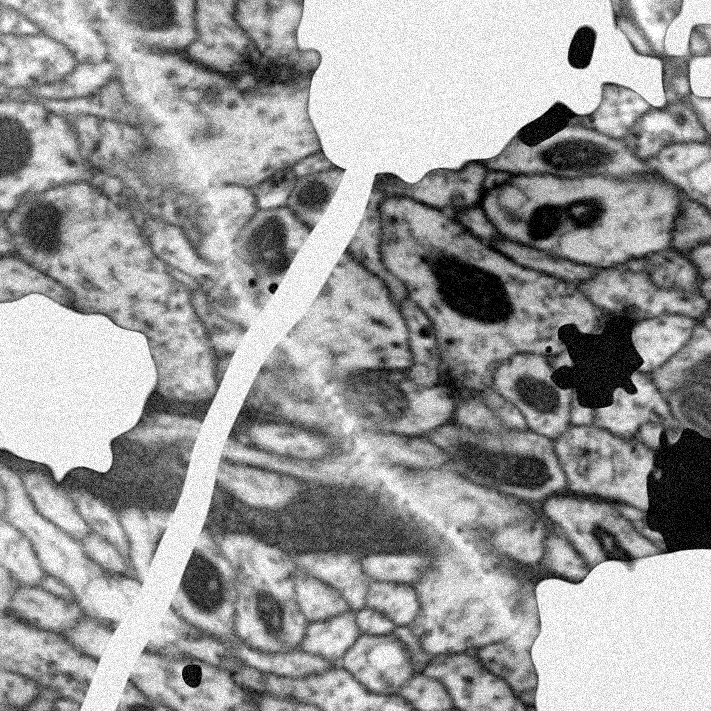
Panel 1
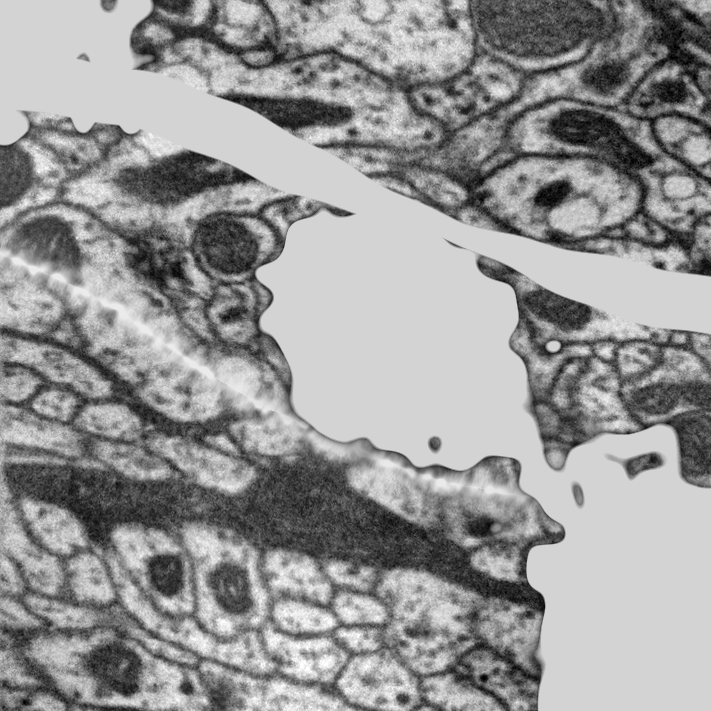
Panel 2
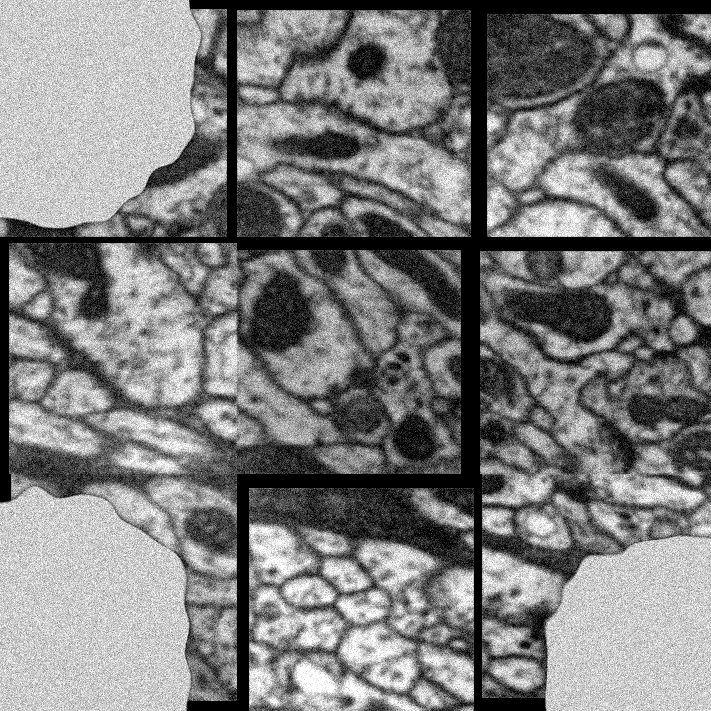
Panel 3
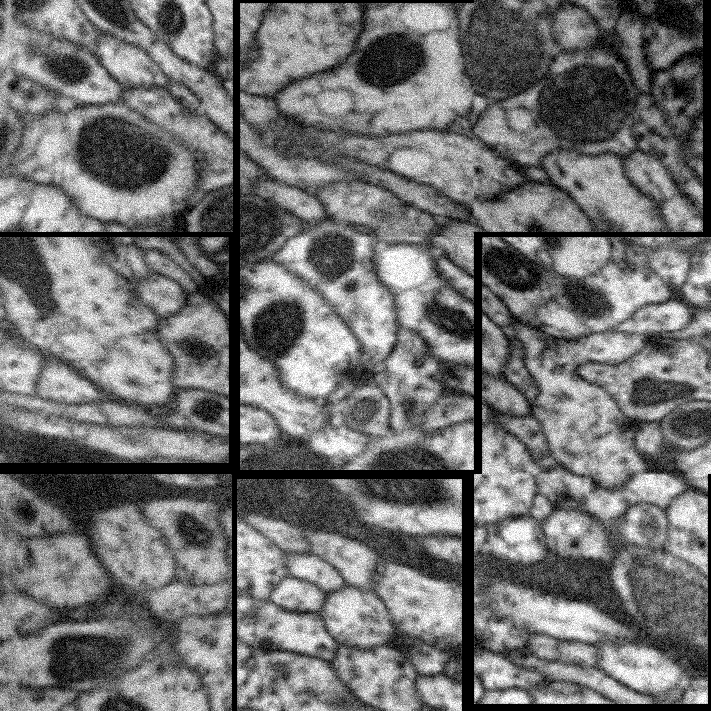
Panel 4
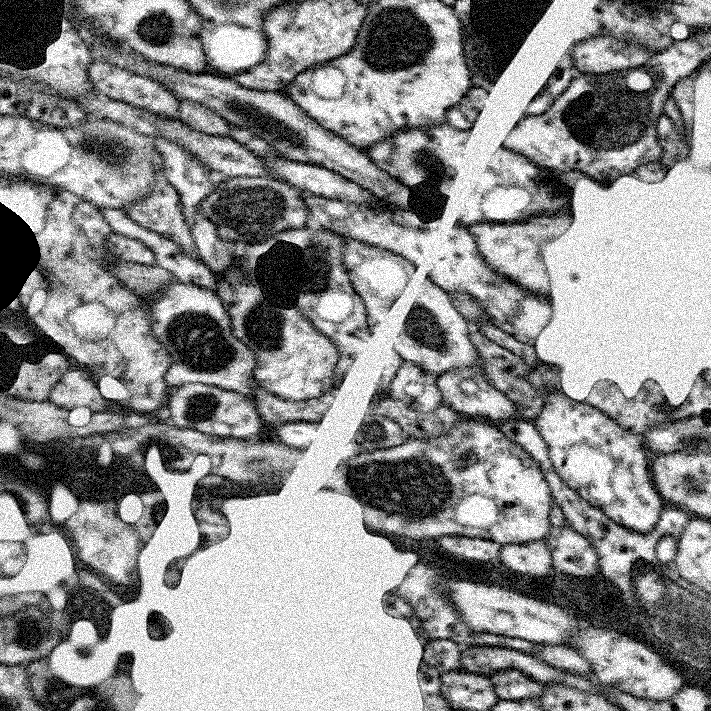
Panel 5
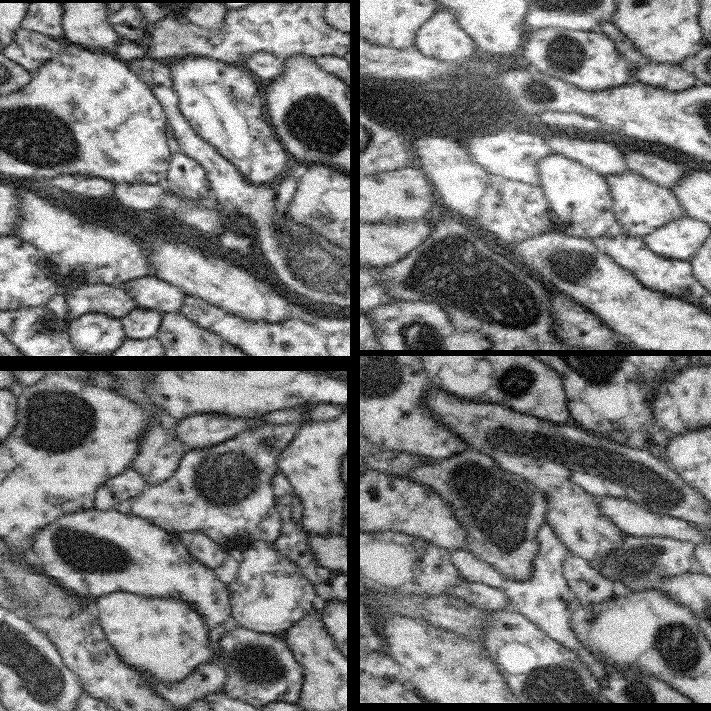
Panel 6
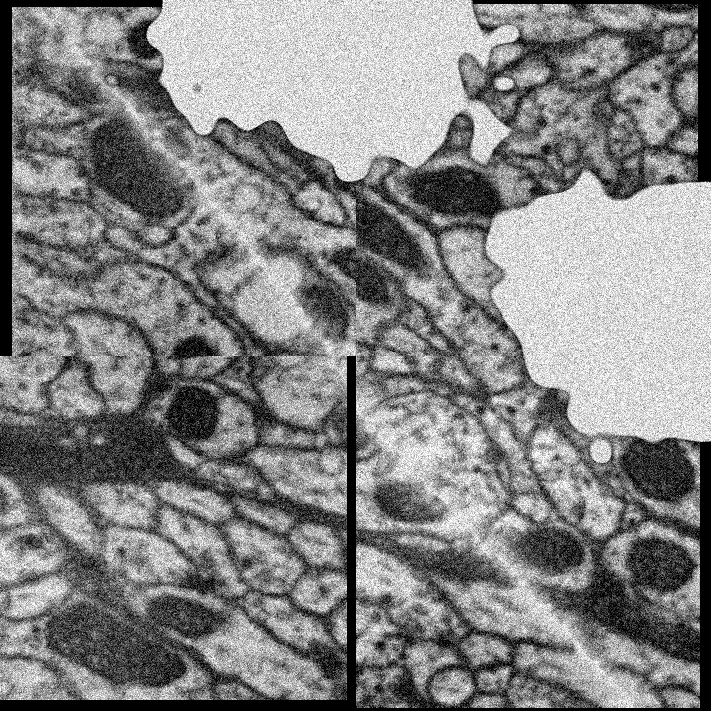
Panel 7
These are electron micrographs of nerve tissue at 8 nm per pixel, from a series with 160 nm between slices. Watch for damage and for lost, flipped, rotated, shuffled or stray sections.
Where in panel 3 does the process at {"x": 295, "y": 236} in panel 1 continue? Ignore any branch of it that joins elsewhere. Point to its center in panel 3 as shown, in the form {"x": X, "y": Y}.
{"x": 292, "y": 318}

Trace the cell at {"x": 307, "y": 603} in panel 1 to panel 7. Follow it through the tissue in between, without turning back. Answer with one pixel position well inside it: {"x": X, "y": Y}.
{"x": 322, "y": 592}

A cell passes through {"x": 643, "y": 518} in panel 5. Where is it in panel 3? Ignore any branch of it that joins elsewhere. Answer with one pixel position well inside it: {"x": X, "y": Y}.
{"x": 420, "y": 278}

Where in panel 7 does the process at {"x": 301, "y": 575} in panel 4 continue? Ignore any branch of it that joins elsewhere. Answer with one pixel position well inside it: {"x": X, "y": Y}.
{"x": 266, "y": 559}

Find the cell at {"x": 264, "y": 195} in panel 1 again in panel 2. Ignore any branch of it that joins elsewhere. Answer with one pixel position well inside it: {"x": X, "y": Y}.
{"x": 597, "y": 50}

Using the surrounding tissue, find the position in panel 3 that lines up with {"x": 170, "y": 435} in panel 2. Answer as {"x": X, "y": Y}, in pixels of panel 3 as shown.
{"x": 151, "y": 417}

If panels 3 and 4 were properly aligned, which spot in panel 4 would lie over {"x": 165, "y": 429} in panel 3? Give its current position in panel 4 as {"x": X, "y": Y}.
{"x": 166, "y": 424}

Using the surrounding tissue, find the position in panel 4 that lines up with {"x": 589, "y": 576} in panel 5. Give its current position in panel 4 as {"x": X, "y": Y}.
{"x": 570, "y": 557}

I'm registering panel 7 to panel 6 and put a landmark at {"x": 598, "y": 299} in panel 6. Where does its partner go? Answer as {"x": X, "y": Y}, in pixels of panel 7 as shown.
{"x": 235, "y": 655}

